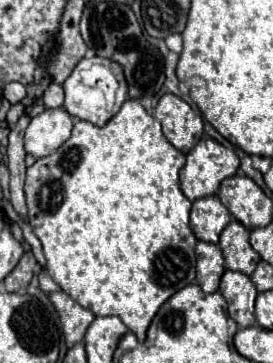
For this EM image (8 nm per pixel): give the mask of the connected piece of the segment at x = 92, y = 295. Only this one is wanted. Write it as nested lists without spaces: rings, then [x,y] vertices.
[[[127,99],[123,103],[123,107],[119,109],[119,113],[105,125],[105,127],[95,127],[89,121],[77,121],[73,127],[73,135],[51,155],[41,157],[35,161],[33,167],[27,169],[27,181],[25,181],[25,197],[27,197],[27,209],[29,209],[29,223],[35,231],[35,235],[39,237],[41,245],[43,245],[43,253],[47,259],[47,273],[49,277],[71,297],[75,299],[81,307],[91,309],[97,317],[105,317],[105,315],[115,315],[119,317],[129,331],[133,331],[139,339],[139,343],[143,343],[149,323],[155,317],[155,313],[159,311],[159,307],[171,297],[175,295],[175,291],[195,283],[195,235],[189,227],[189,211],[191,211],[191,201],[183,195],[181,185],[179,185],[179,171],[185,165],[185,155],[181,151],[177,151],[161,133],[161,123],[151,117],[143,105],[137,99]]]

